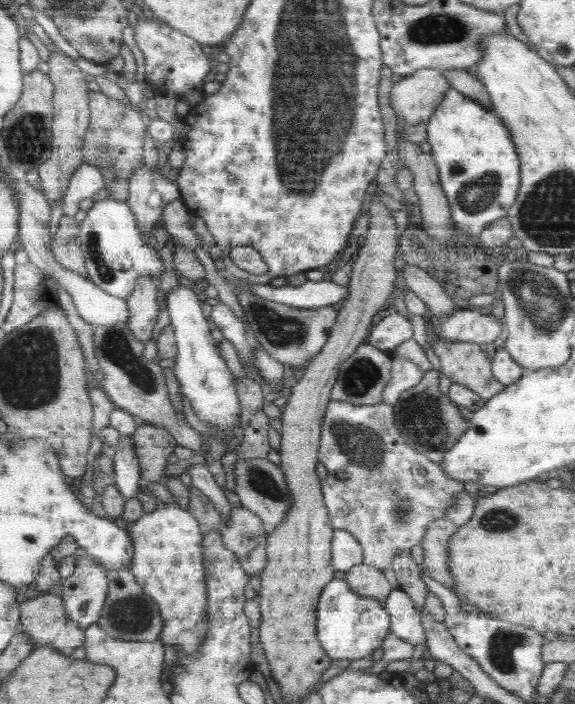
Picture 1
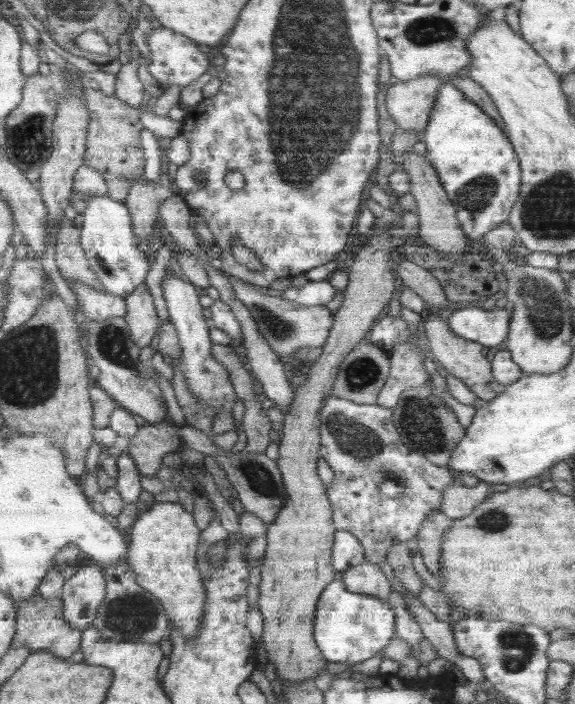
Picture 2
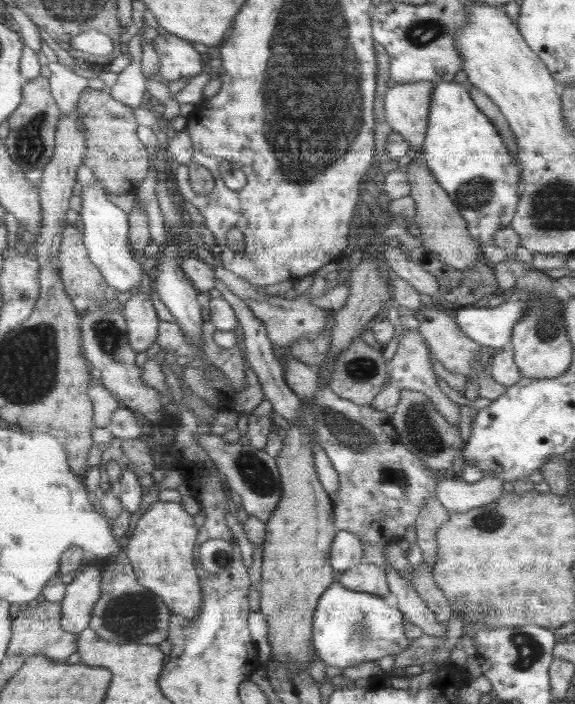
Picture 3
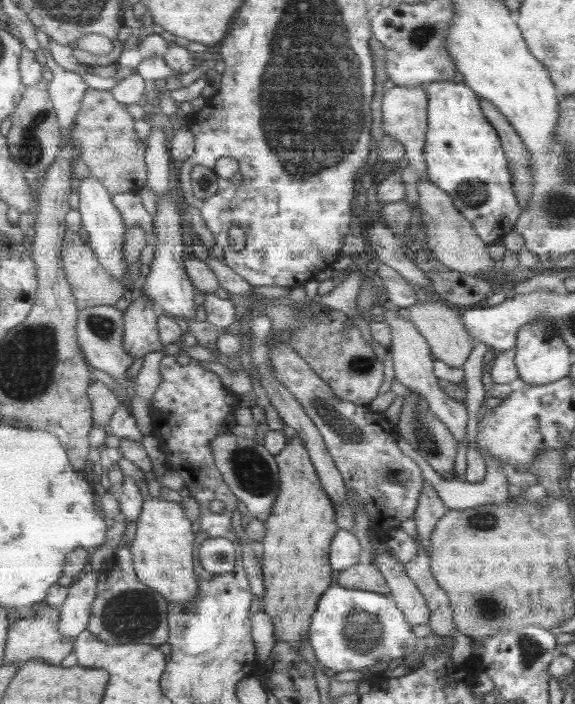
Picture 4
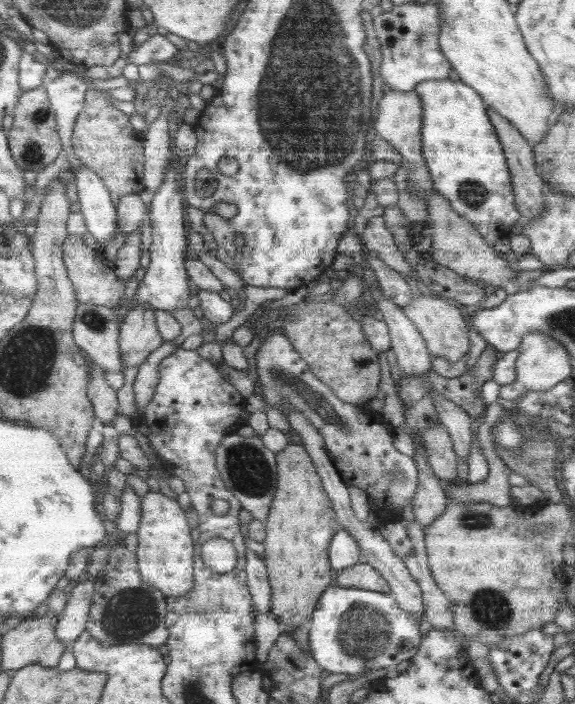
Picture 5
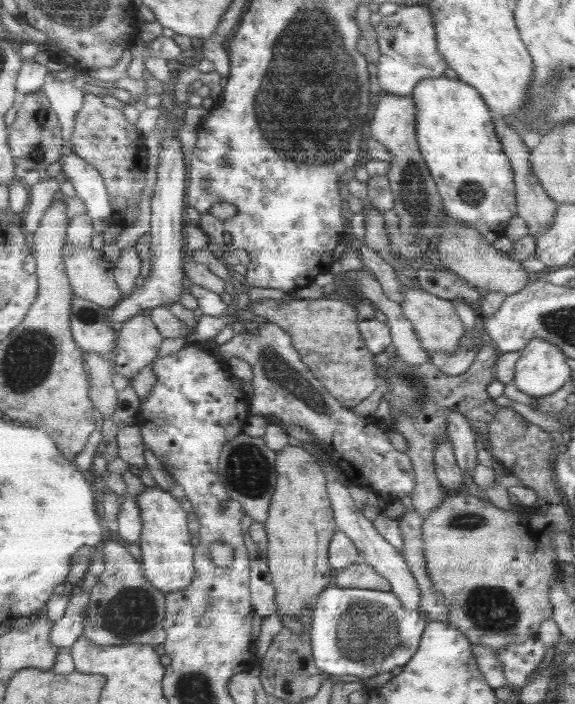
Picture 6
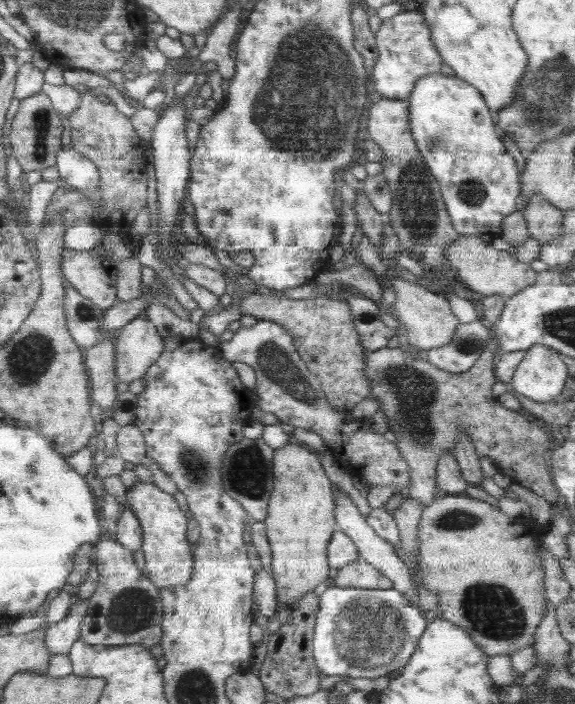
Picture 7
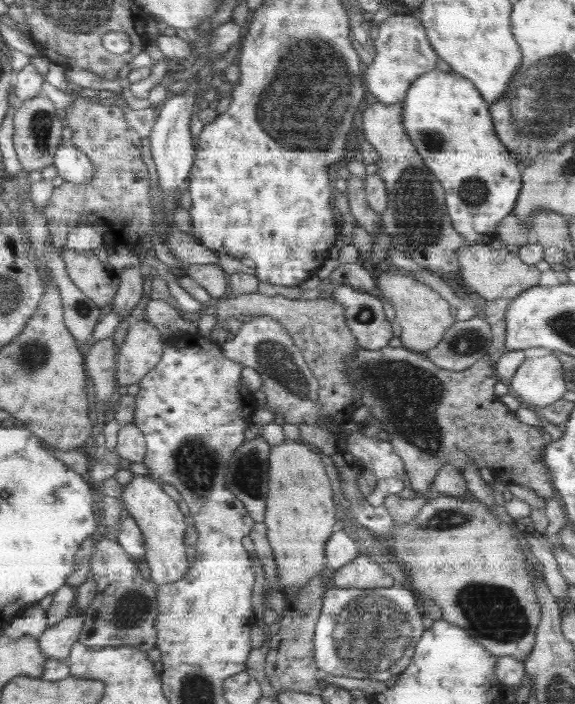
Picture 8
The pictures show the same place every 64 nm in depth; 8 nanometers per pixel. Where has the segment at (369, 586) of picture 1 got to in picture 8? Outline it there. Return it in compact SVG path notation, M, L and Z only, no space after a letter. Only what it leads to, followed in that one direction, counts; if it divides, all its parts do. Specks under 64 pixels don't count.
M362 556L336 571L334 578L328 581L328 584L338 588L391 588L393 578L372 559Z

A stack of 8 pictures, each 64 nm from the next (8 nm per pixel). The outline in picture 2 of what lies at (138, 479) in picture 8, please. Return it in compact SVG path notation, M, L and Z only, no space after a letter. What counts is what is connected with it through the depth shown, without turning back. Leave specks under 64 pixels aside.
M158 502L142 512L129 529L128 564L137 584L161 602L169 624L176 624L184 639L196 639L206 603L206 590L196 565L201 534L196 518L192 518L192 513L186 512L180 503Z

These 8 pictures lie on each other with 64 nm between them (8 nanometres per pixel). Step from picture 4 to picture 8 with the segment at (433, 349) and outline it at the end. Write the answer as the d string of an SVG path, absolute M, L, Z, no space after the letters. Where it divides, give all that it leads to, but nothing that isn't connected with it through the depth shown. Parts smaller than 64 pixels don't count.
M394 269L391 272L384 272L378 277L376 286L378 296L388 299L394 309L394 320L400 325L402 331L400 337L404 348L424 354L436 347L446 332L453 327L454 322L457 322L447 300L444 300L433 288L418 282L408 274Z

